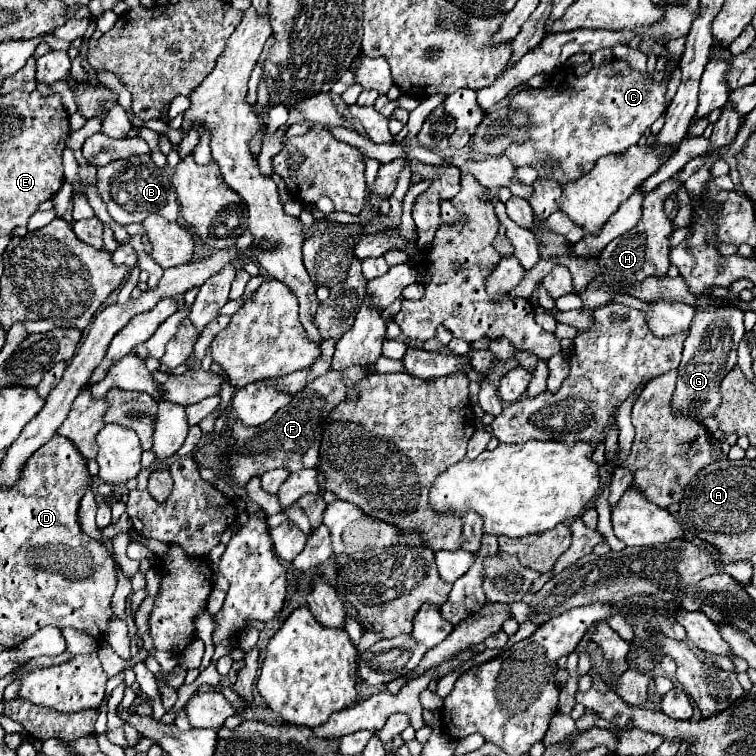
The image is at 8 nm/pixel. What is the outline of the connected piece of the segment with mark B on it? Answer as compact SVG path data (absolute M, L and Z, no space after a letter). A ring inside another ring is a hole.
M148 154L138 156L138 160L114 160L106 166L100 166L96 174L96 188L106 202L110 216L120 224L142 222L142 218L146 218L148 214L160 214L166 220L178 218L180 206L174 194L172 174L166 168L158 168Z

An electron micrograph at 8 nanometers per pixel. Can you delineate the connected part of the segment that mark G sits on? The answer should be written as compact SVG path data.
M702 306L690 326L688 338L684 342L682 362L678 366L678 382L674 390L674 414L684 414L690 420L702 422L714 414L720 402L722 378L736 366L738 342L744 338L746 328L742 322L742 312L736 308L708 310Z

